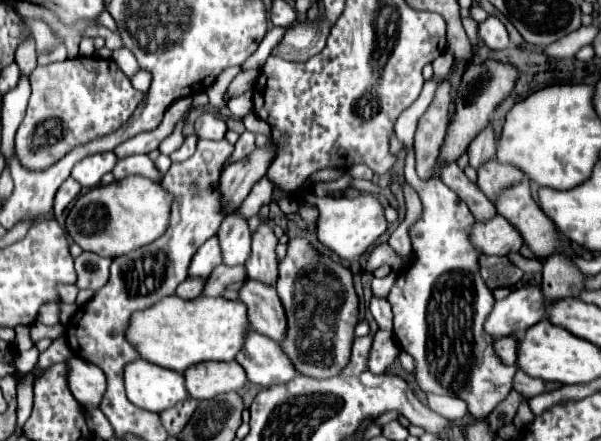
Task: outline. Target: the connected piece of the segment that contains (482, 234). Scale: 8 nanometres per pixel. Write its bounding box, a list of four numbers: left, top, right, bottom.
[471,215,525,255]

